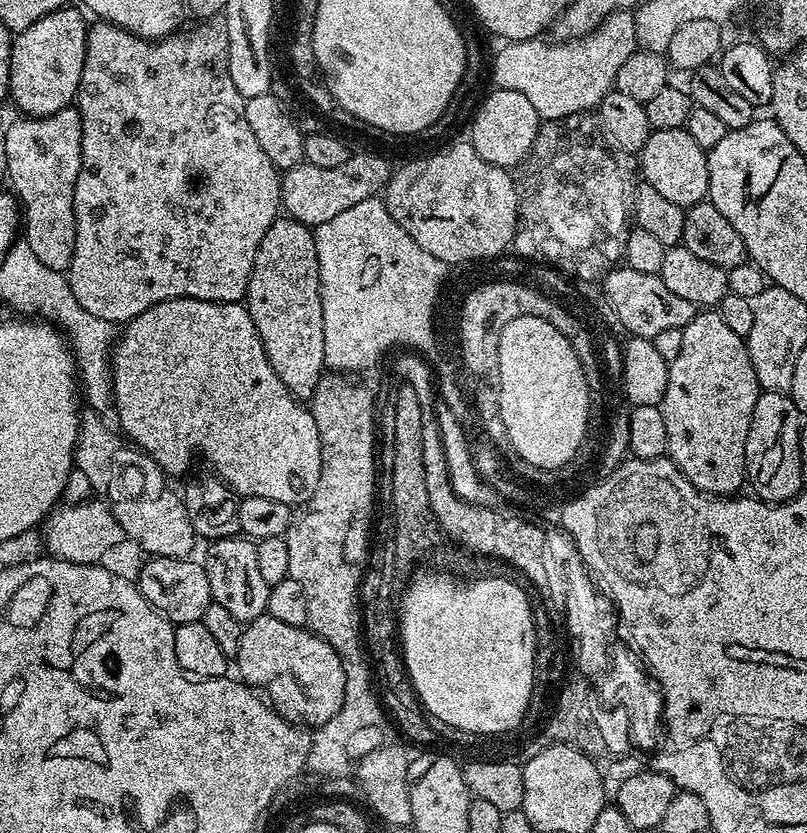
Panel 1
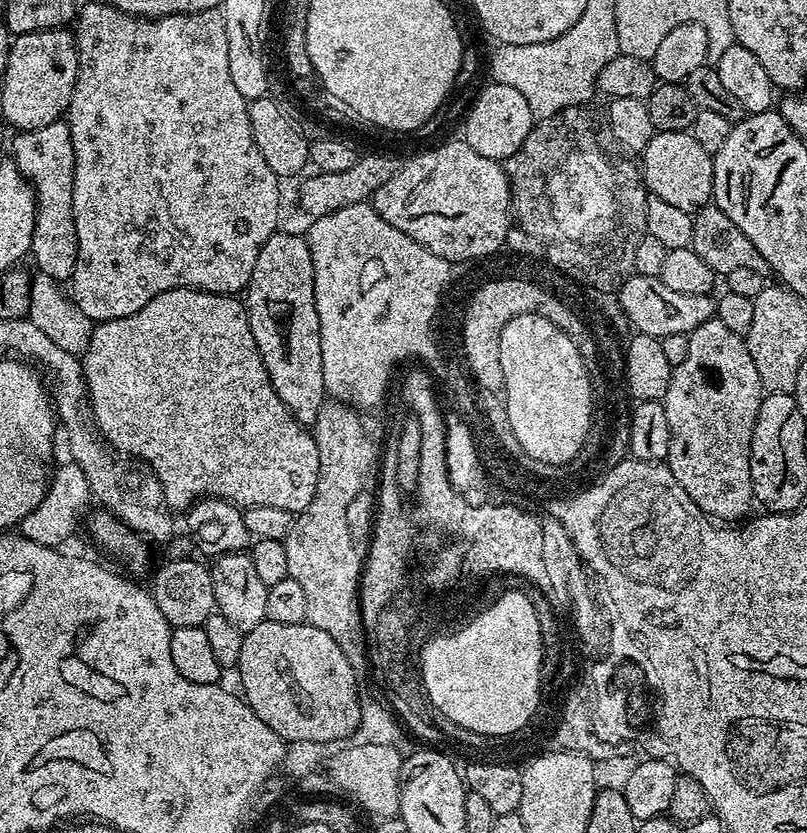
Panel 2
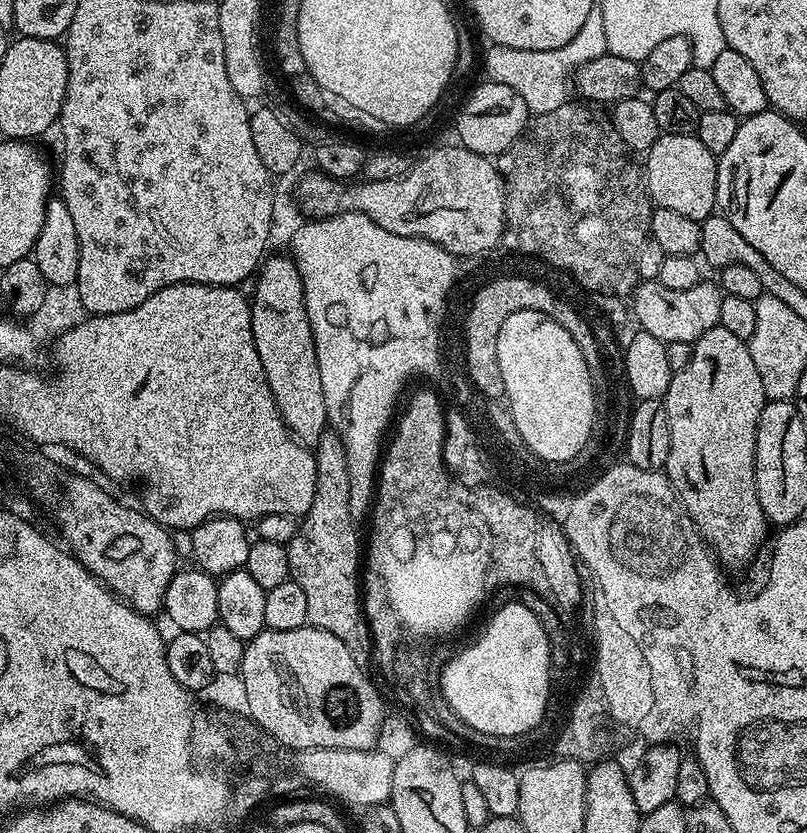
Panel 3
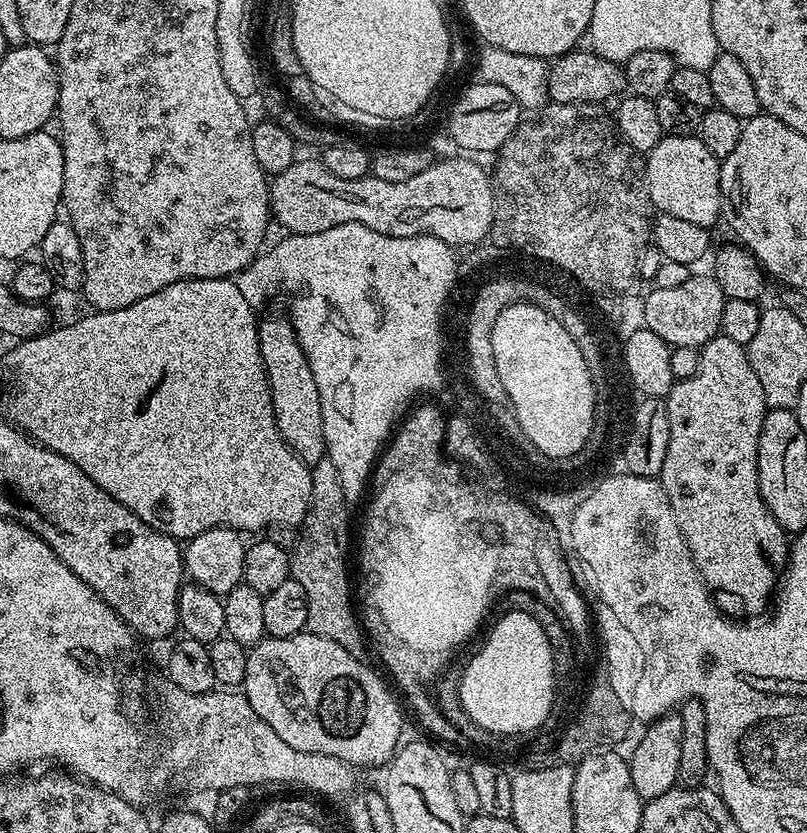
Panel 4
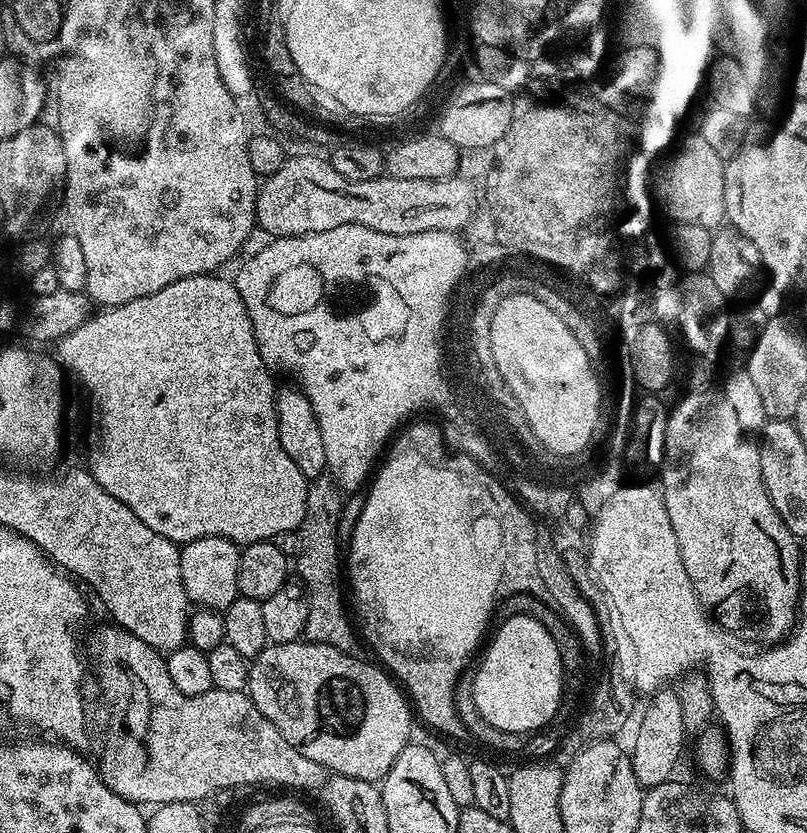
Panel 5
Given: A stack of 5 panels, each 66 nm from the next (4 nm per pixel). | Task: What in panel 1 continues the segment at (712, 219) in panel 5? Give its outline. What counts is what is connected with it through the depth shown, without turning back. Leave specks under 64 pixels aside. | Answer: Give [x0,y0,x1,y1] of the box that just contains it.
[638,128,710,209]

